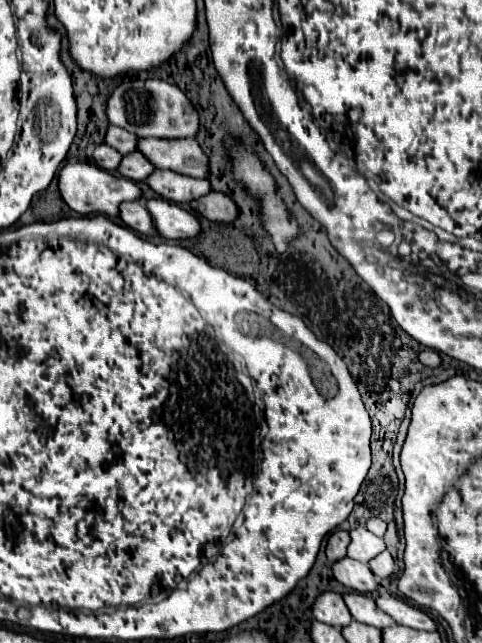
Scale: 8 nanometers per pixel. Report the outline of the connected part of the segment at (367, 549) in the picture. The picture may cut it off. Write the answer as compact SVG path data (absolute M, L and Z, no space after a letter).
M357 527L351 531L351 543L347 549L347 557L357 559L361 563L369 563L381 551L385 551L385 541L381 537L373 535L365 527Z

